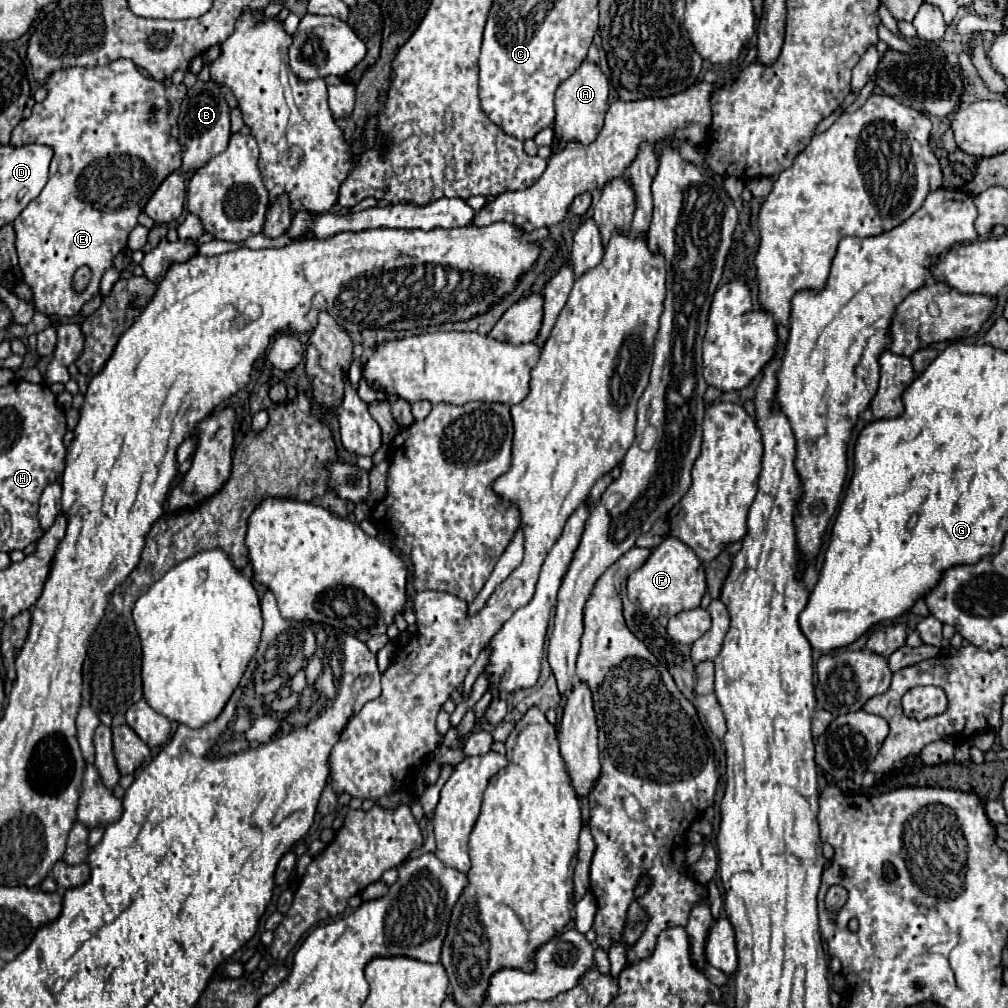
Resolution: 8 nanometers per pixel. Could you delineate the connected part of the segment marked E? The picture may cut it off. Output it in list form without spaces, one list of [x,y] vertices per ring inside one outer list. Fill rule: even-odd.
[[[117,59],[93,69],[67,67],[53,73],[45,87],[49,91],[47,99],[35,103],[31,117],[21,119],[11,133],[11,145],[43,143],[51,145],[55,151],[47,185],[37,199],[29,201],[13,223],[17,233],[15,247],[23,281],[33,291],[35,311],[73,317],[97,295],[103,273],[113,267],[113,259],[127,247],[127,237],[137,227],[137,217],[151,193],[155,193],[169,173],[181,167],[181,147],[169,131],[177,123],[179,105],[187,95],[187,87],[183,83],[165,87],[153,77],[143,75],[129,59]],[[83,265],[91,267],[91,281],[77,293],[73,289],[73,275]]]

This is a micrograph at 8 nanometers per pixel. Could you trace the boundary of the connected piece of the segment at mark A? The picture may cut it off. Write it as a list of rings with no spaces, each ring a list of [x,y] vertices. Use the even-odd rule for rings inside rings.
[[[585,61],[569,79],[565,79],[559,85],[555,93],[555,113],[557,113],[553,123],[555,137],[565,143],[573,143],[573,141],[581,145],[593,143],[603,125],[603,117],[607,111],[607,95],[609,95],[607,77],[601,73],[601,69],[595,63]]]

